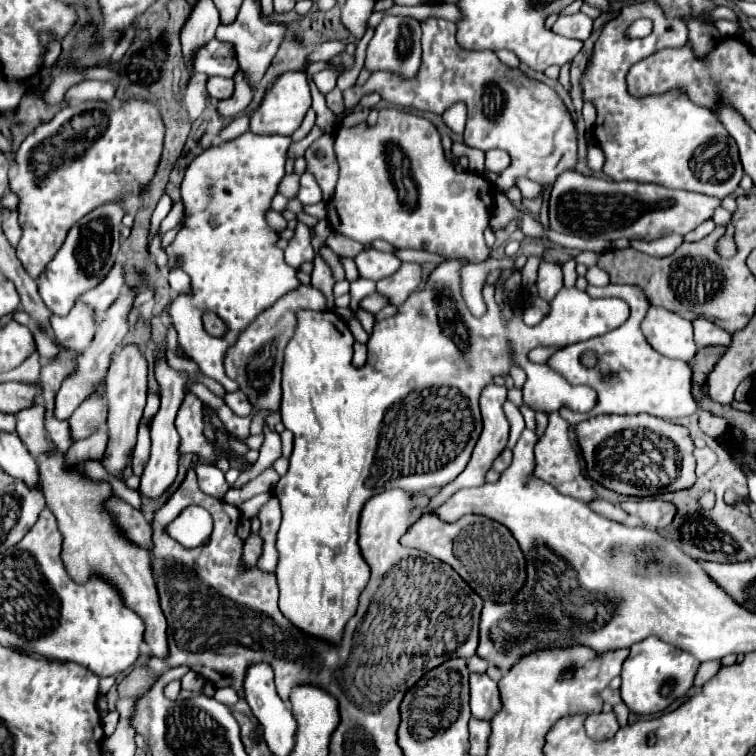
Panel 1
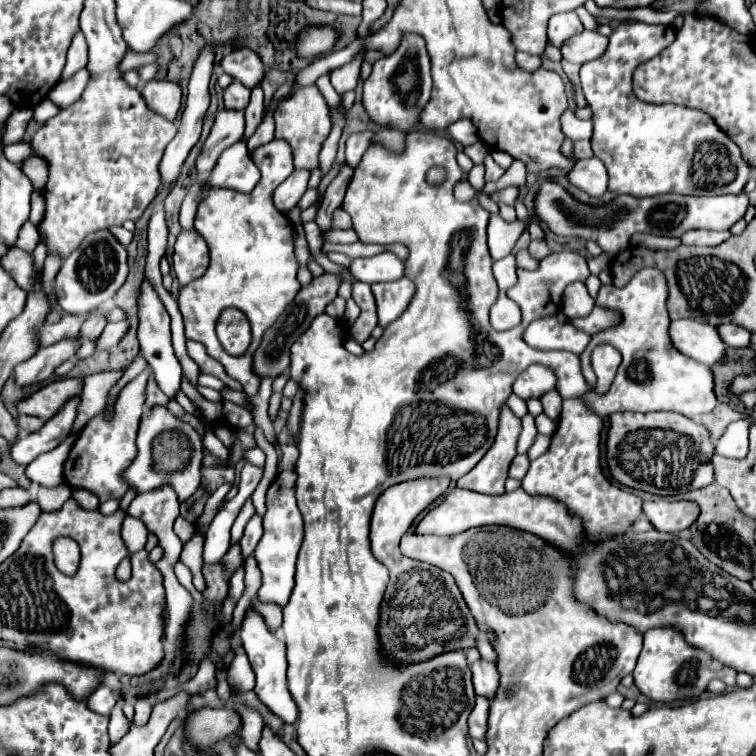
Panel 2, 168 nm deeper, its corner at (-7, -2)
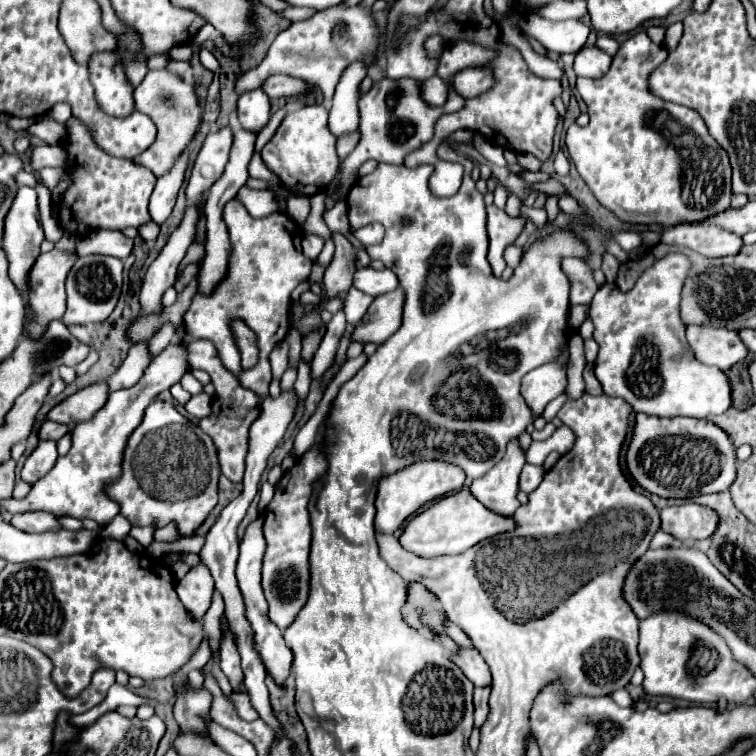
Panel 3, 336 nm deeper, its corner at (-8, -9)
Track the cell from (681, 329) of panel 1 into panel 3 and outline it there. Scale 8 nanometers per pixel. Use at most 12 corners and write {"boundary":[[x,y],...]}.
{"boundary":[[688,326],[704,364],[730,370],[748,356],[736,330]]}

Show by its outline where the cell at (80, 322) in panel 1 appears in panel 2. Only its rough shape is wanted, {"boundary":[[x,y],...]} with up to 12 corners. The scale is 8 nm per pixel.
{"boundary":[[79,337],[41,347],[15,367],[17,385],[47,381],[75,357]]}

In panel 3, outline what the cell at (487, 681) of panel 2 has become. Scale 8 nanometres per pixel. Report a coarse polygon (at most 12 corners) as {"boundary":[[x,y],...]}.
{"boundary":[[460,646],[450,660],[474,686],[490,684],[490,668],[476,648]]}

